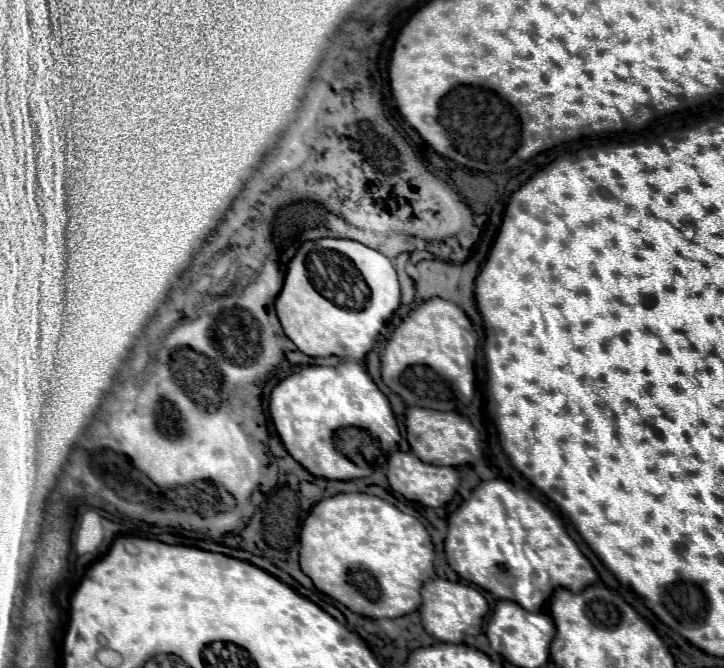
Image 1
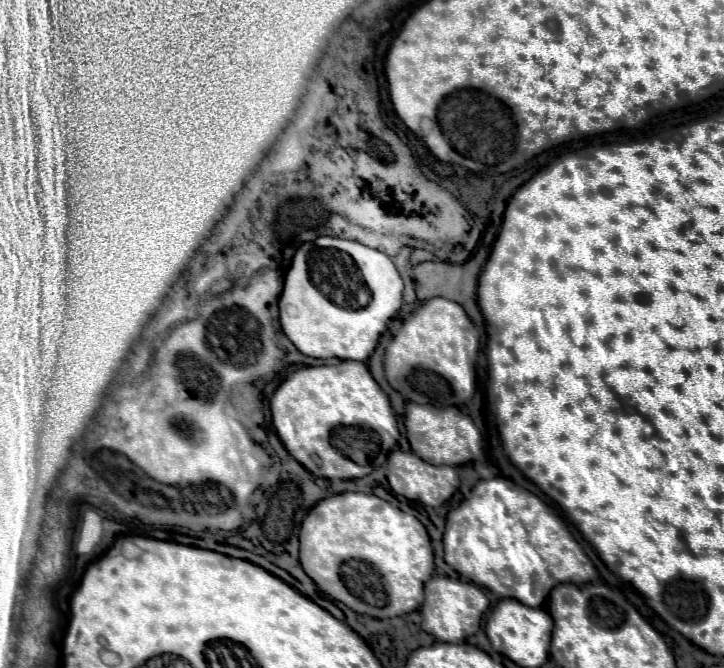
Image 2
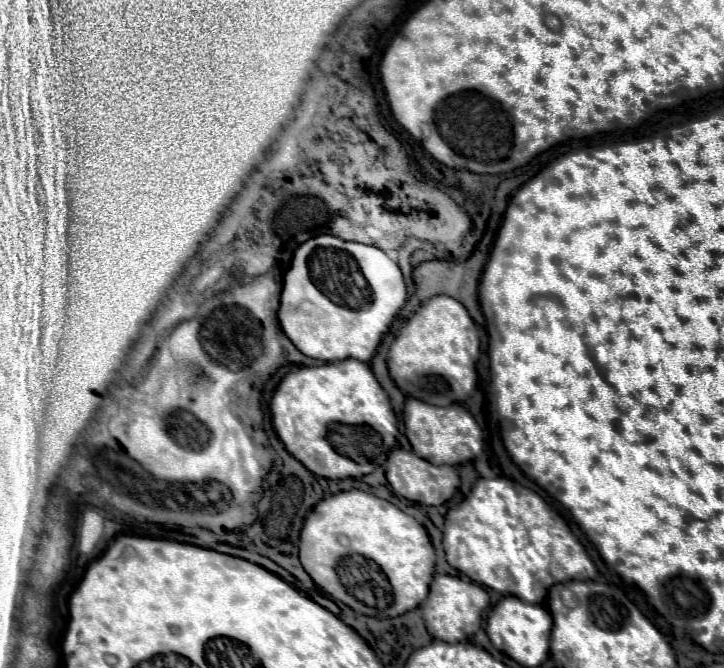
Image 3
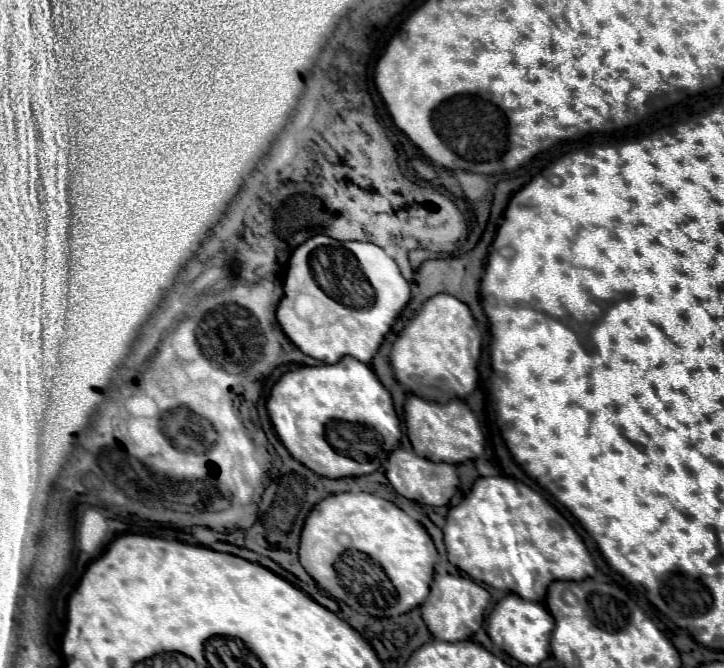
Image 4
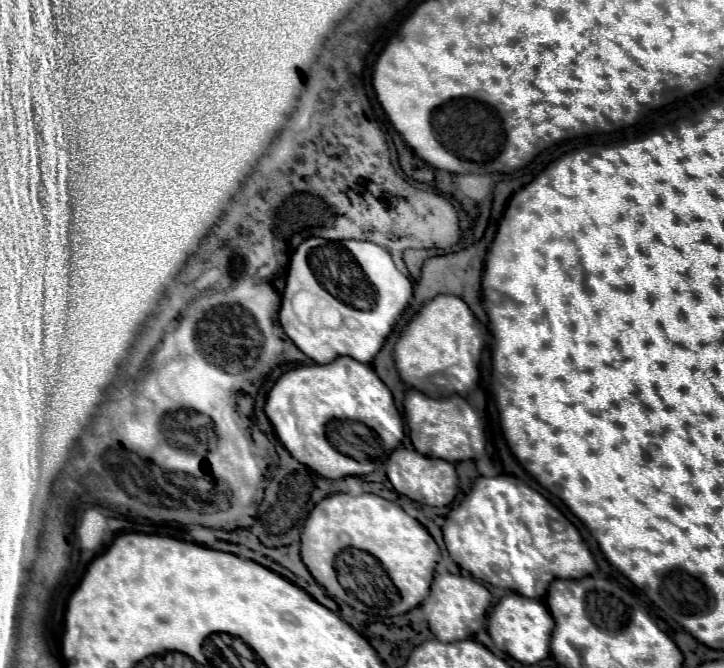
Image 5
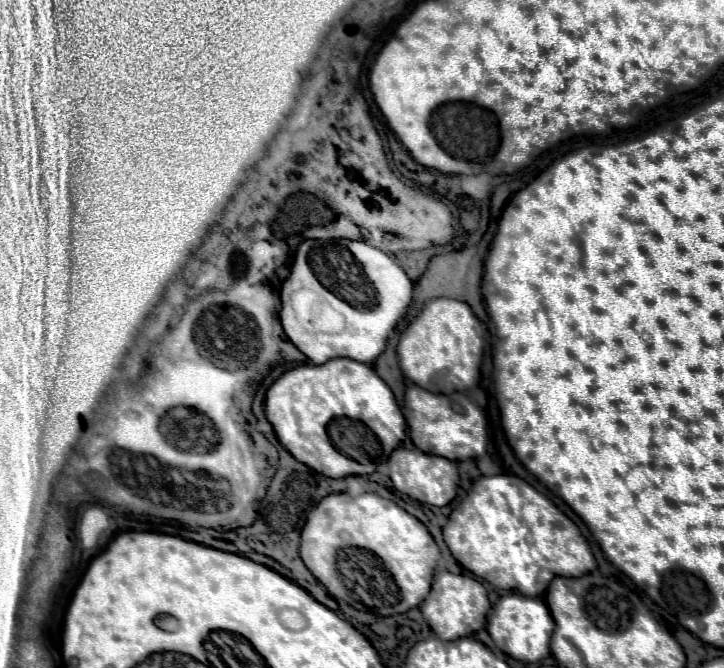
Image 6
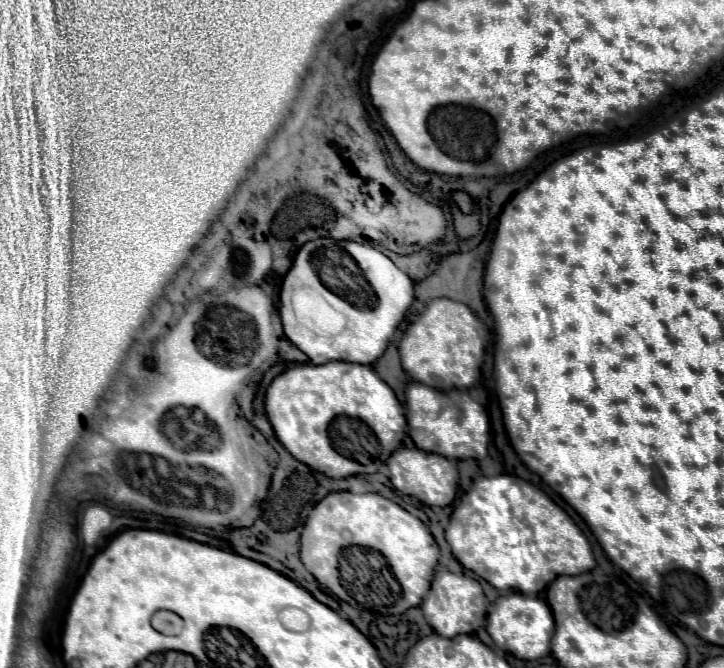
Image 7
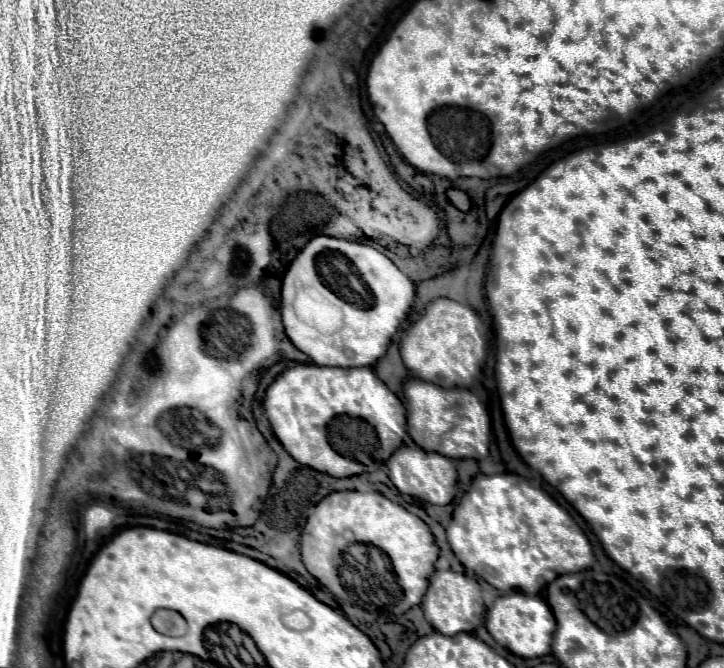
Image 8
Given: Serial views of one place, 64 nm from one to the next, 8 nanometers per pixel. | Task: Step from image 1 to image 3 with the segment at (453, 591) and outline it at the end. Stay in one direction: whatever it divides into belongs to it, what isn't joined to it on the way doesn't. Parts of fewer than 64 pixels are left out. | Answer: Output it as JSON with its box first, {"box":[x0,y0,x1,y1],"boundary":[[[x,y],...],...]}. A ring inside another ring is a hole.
{"box":[420,574,489,642],"boundary":[[[436,574],[430,584],[430,594],[426,602],[420,604],[420,610],[422,610],[426,628],[434,638],[444,640],[444,642],[464,642],[480,630],[482,610],[488,608],[489,602],[488,592],[480,584],[464,576]]]}

